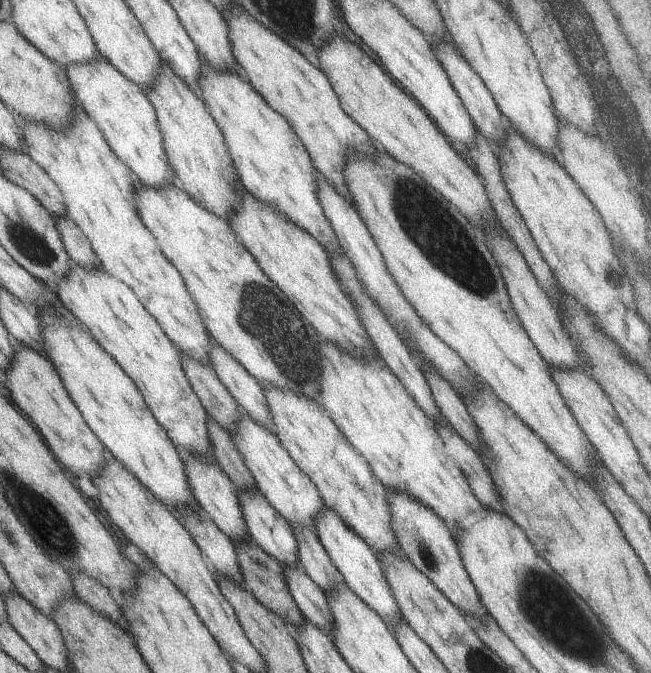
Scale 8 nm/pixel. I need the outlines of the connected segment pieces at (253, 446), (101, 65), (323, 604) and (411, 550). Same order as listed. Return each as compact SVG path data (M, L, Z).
M242 415L240 428L236 428L236 434L231 438L236 448L240 450L248 471L252 472L259 493L264 496L268 504L293 528L308 528L315 532L316 518L320 516L320 510L324 508L320 494L312 480L309 480L309 477L296 466L274 432L266 430L260 424L254 424L252 418Z
M100 57L87 63L69 64L65 68L65 74L76 102L96 123L112 152L136 174L142 185L158 188L168 183L175 183L174 171L165 153L163 136L158 128L154 107L143 90L132 79L126 78L106 59Z
M300 567L283 568L286 574L286 582L288 582L288 590L294 598L294 602L298 606L306 621L314 624L314 628L320 628L320 632L324 632L326 636L332 639L334 636L334 616L328 604L327 594L324 594L320 588L306 572Z
M388 491L388 506L392 508L392 532L396 534L402 553L411 564L416 566L465 617L480 618L480 620L486 618L488 612L480 602L480 596L468 577L458 544L450 534L448 526L444 526L444 522L440 520L440 516L436 516L428 506L420 504L418 500L404 496L404 492Z

